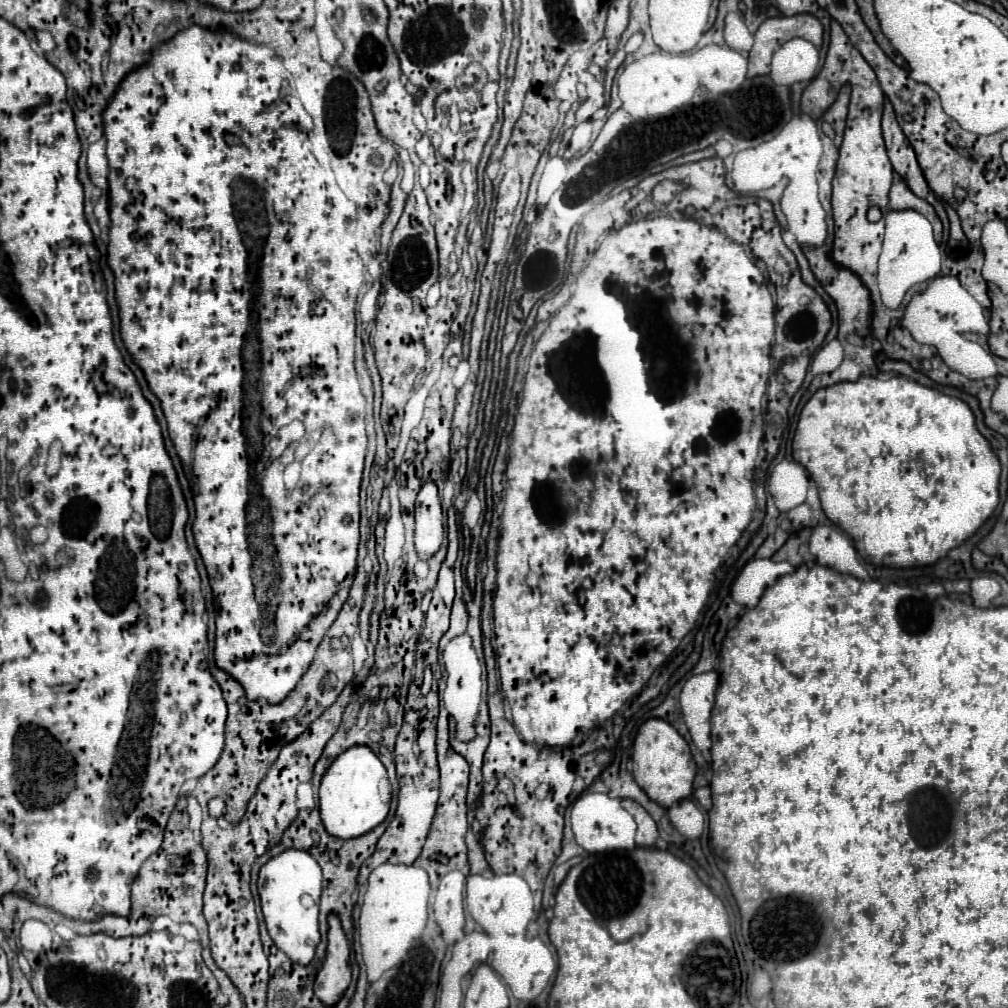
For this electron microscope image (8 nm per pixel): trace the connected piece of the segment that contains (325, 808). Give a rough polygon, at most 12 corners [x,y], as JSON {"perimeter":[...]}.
{"perimeter":[[346,749],[319,787],[326,831],[354,839],[390,811],[382,761]]}

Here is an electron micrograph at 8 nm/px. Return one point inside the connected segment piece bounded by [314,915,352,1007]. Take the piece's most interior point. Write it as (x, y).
(333, 979)

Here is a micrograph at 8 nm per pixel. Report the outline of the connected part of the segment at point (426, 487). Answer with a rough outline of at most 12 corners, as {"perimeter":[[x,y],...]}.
{"perimeter":[[432,481],[416,499],[416,553],[444,541],[442,503]]}

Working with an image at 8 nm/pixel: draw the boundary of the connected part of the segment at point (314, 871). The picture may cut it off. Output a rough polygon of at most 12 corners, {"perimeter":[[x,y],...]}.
{"perimeter":[[288,849],[262,865],[268,935],[308,965],[320,943],[322,871]]}

